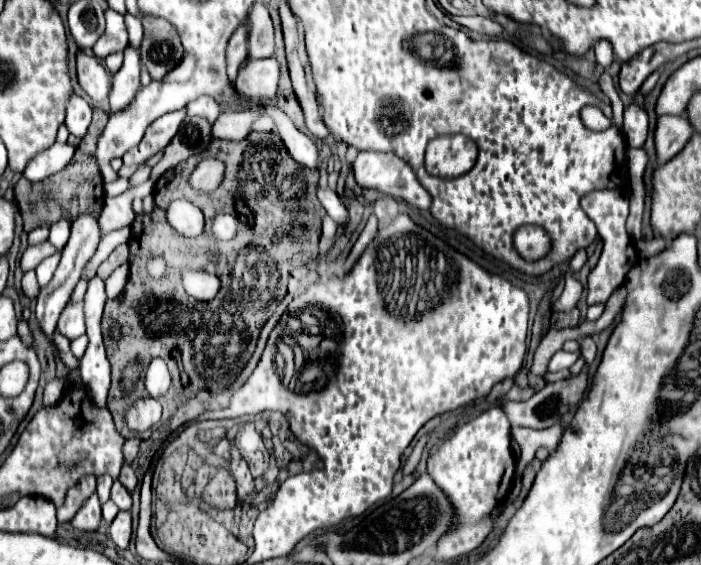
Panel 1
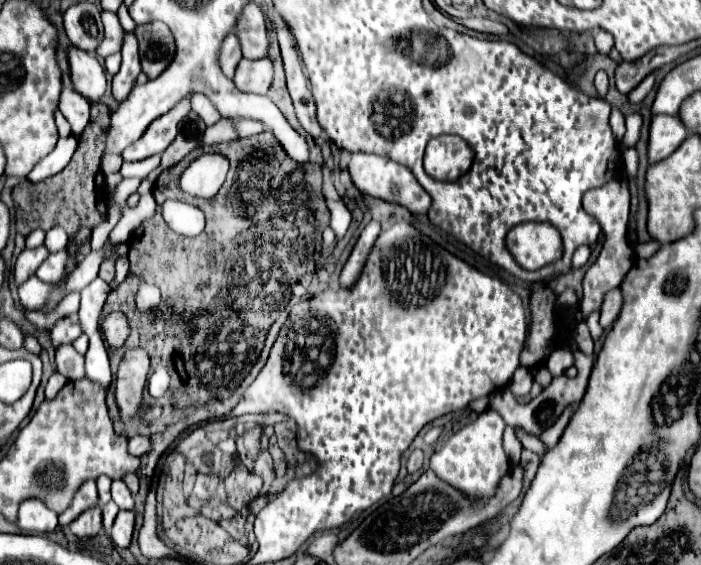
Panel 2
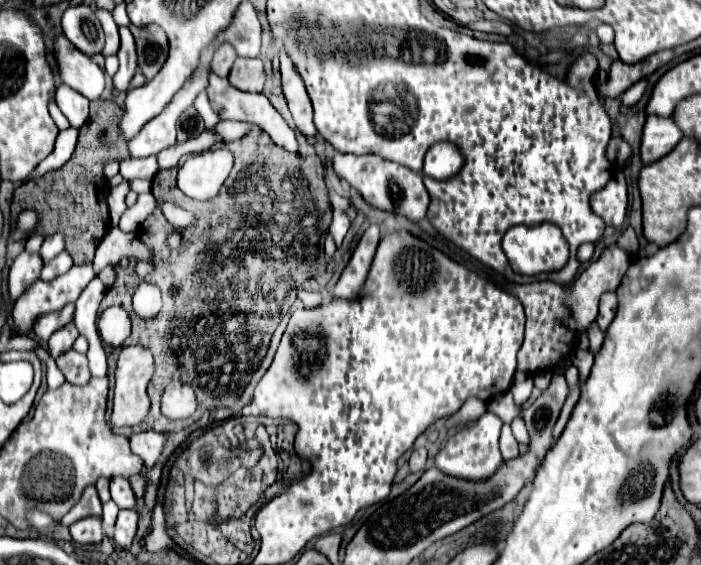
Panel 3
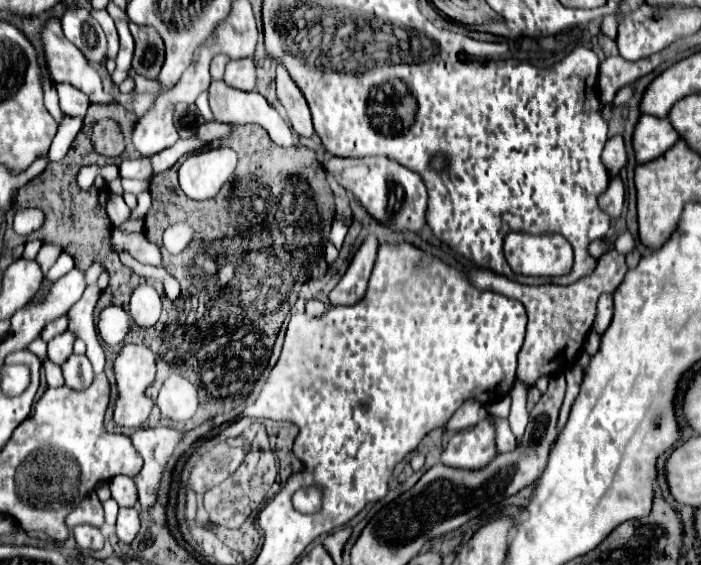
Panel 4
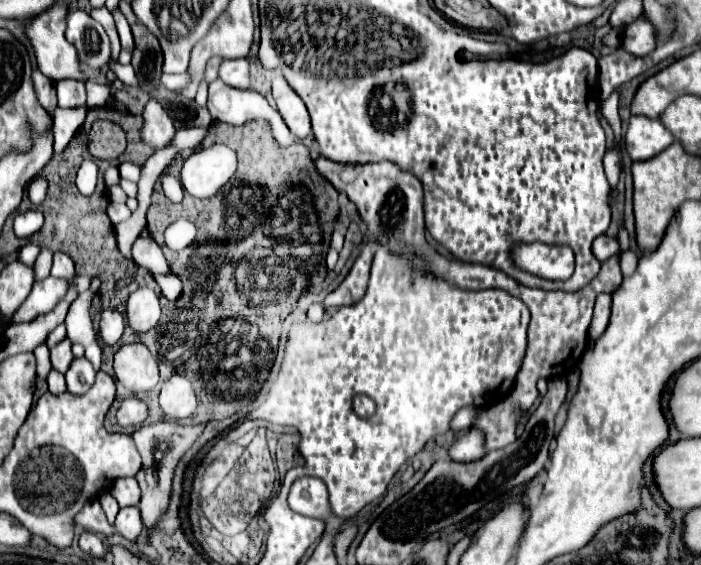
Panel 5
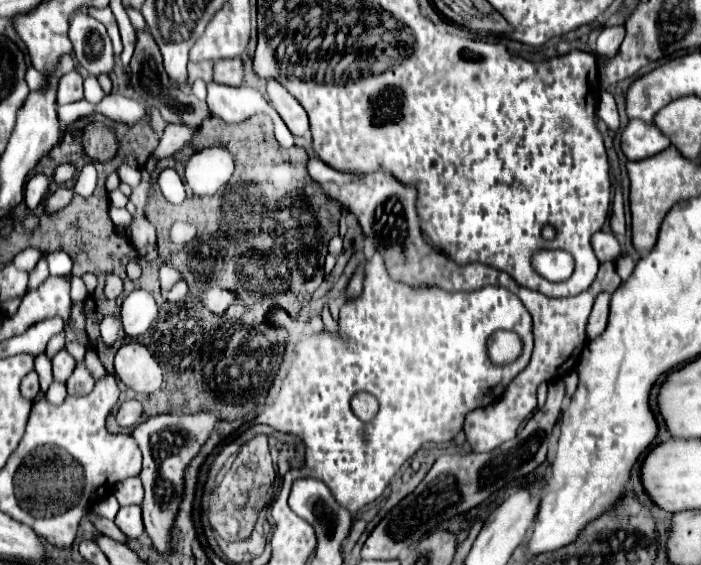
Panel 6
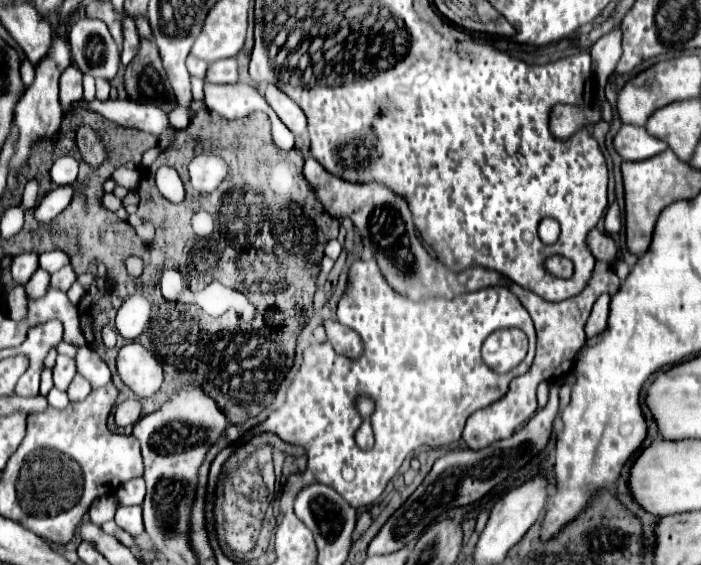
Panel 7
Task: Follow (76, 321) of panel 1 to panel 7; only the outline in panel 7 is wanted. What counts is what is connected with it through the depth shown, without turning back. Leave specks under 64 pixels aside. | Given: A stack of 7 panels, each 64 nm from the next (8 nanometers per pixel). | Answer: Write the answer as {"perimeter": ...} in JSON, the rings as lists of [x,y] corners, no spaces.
{"perimeter":[[[58,356],[56,360],[56,366],[54,366],[54,386],[62,392],[68,390],[72,378],[76,374],[76,364],[72,358],[68,356]]]}

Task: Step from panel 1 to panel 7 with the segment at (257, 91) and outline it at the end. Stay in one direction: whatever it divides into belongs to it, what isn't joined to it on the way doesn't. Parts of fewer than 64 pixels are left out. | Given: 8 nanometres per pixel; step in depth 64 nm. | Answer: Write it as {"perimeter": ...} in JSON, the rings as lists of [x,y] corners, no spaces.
{"perimeter":[[[236,58],[218,60],[208,66],[206,82],[212,84],[234,84],[238,82],[238,70],[236,70]]]}

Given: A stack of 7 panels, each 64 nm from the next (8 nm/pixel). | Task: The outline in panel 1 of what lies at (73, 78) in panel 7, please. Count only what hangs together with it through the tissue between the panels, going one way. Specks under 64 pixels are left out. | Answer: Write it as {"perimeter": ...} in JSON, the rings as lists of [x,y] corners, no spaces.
{"perimeter":[[[72,94],[66,102],[66,126],[70,134],[82,138],[90,126],[90,118],[92,118],[90,104],[82,96]]]}

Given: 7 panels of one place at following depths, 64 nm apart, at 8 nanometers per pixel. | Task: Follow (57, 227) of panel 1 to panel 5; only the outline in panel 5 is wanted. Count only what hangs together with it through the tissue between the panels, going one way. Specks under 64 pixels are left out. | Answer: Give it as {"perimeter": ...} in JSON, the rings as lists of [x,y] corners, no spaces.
{"perimeter":[[[42,248],[40,256],[38,256],[36,264],[34,264],[34,270],[36,270],[36,282],[40,282],[40,280],[44,280],[44,278],[48,278],[48,276],[50,276],[52,254],[54,254],[52,250],[48,250],[48,248]]]}

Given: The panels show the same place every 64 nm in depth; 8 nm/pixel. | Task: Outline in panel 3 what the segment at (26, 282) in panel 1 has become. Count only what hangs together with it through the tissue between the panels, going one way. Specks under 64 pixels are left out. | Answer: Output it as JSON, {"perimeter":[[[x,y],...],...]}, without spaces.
{"perimeter":[[[92,264],[72,266],[70,272],[52,282],[38,280],[12,308],[12,320],[18,334],[30,334],[36,320],[48,312],[58,312],[66,304],[76,302],[86,284],[94,278]]]}

